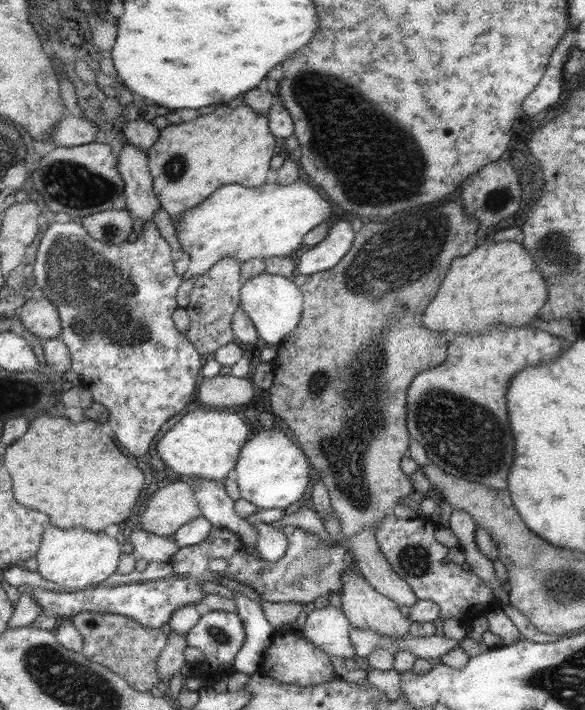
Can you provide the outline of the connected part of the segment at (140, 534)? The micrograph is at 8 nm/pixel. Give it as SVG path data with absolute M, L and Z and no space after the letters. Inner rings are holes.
M142 530L131 534L128 548L136 561L144 559L146 562L169 562L179 550L175 542L170 542L167 537L158 537Z

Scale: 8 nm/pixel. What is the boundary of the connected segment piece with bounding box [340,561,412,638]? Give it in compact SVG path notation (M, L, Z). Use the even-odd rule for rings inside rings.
M353 561L348 563L348 571L343 575L343 591L340 599L343 613L348 617L352 627L364 628L364 630L378 632L382 636L397 638L409 634L412 621L404 617L399 604L396 604L390 597L384 596L366 581L366 578L359 572L359 566Z

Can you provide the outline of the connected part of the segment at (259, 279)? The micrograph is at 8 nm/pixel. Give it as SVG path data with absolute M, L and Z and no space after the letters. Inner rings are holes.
M266 272L242 280L242 302L239 309L246 312L258 329L259 338L268 344L278 345L288 334L296 330L303 318L306 298L291 277L268 274Z

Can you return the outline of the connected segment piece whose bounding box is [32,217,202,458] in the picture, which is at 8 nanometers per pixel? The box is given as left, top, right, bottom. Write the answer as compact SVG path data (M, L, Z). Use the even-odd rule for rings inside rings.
M59 217L46 229L46 235L43 242L39 246L38 258L33 268L33 275L36 277L36 284L44 290L44 296L52 299L56 307L60 310L63 320L64 332L59 336L64 340L72 351L72 370L79 374L82 384L90 391L92 398L102 404L109 410L108 424L106 429L113 433L114 438L120 440L120 444L126 447L126 450L134 456L145 457L148 453L148 448L152 440L158 432L160 426L166 424L170 418L176 416L190 400L192 394L196 390L198 384L198 376L200 376L200 368L202 368L202 358L200 352L191 342L188 342L188 337L185 333L180 332L175 322L172 322L172 312L176 312L176 292L180 286L180 276L174 272L174 262L170 258L170 246L168 242L164 242L164 238L158 234L140 234L135 242L120 242L120 244L110 245L102 240L96 240L92 237L87 229L84 228L84 223L81 219L69 217Z

